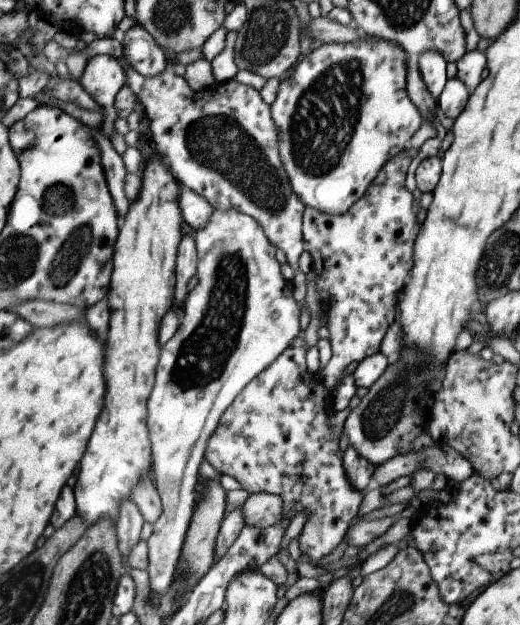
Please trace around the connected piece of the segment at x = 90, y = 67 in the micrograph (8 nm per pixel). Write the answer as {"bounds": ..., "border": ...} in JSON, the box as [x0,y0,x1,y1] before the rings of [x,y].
{"bounds":[77,55,125,137],"border":[[[95,55],[87,59],[77,82],[105,110],[103,126],[98,132],[107,137],[114,132],[112,124],[116,118],[116,110],[113,108],[113,101],[116,93],[125,83],[123,68],[110,56]]]}

